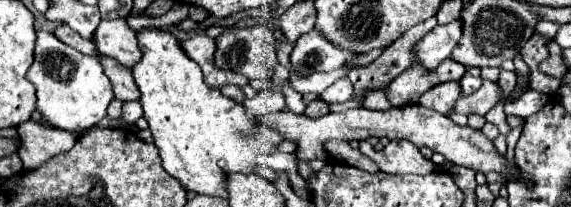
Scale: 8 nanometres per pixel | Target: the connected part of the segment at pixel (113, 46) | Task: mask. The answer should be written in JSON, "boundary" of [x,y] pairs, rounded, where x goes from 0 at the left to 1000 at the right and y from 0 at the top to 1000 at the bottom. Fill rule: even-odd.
{"boundary":[[[217,87],[175,106],[168,145],[168,232],[175,261],[207,290],[221,329],[231,329],[249,280],[238,155],[221,116]]]}

